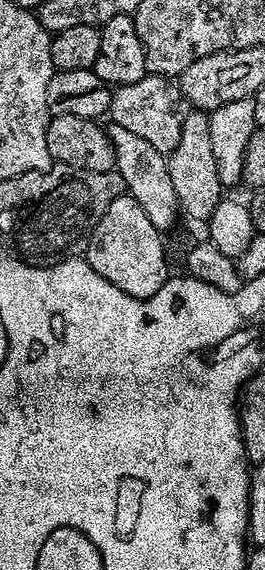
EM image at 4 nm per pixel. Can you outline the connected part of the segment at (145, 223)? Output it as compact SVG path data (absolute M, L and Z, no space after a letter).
M126 192L107 204L107 212L103 212L99 224L95 224L87 239L83 257L99 276L103 276L103 280L111 280L111 284L127 296L150 298L171 277L169 262L165 259L165 242L161 238L164 238L162 231L147 220L147 212L143 212Z

